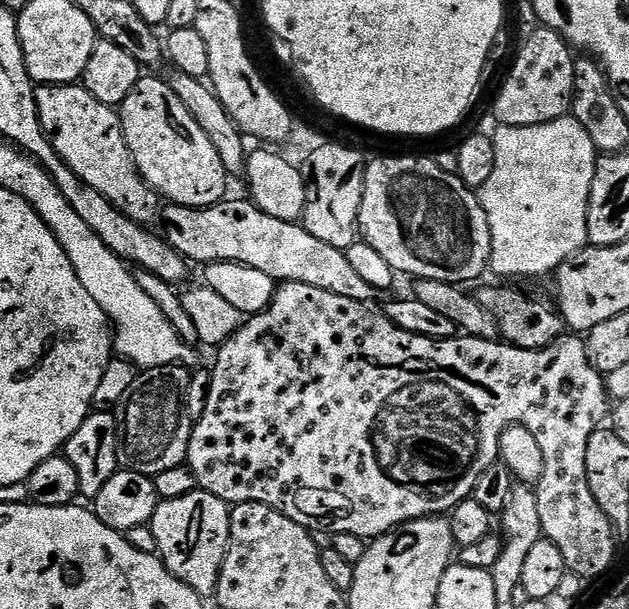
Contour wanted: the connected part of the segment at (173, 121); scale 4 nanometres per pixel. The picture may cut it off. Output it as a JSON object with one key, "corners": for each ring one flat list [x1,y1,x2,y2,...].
{"corners":[[145,75,138,86,126,94,118,111,126,146,130,146,142,178,157,196,187,208,208,208,225,199,230,174,222,166,214,142,202,134,202,126,198,126,198,122,190,118,190,110,178,102,178,94,170,90,167,79,155,80]]}

